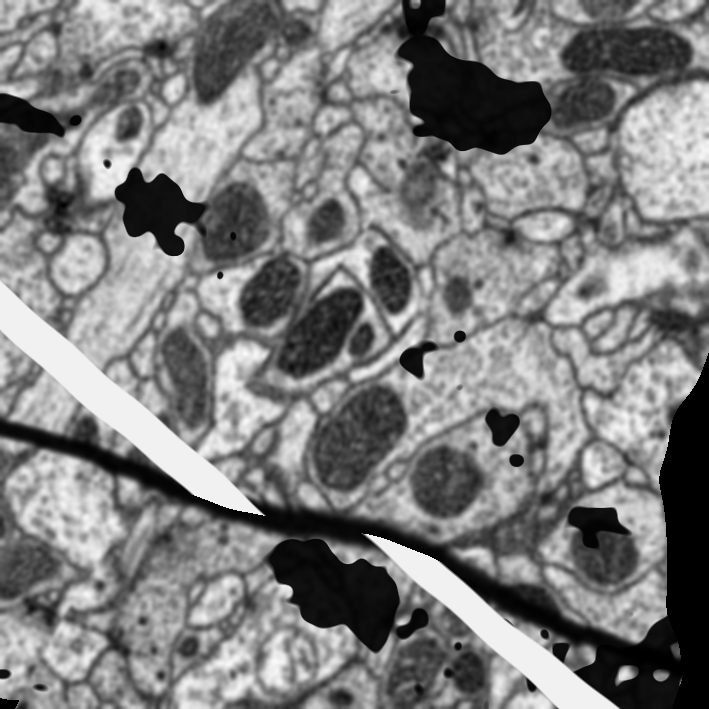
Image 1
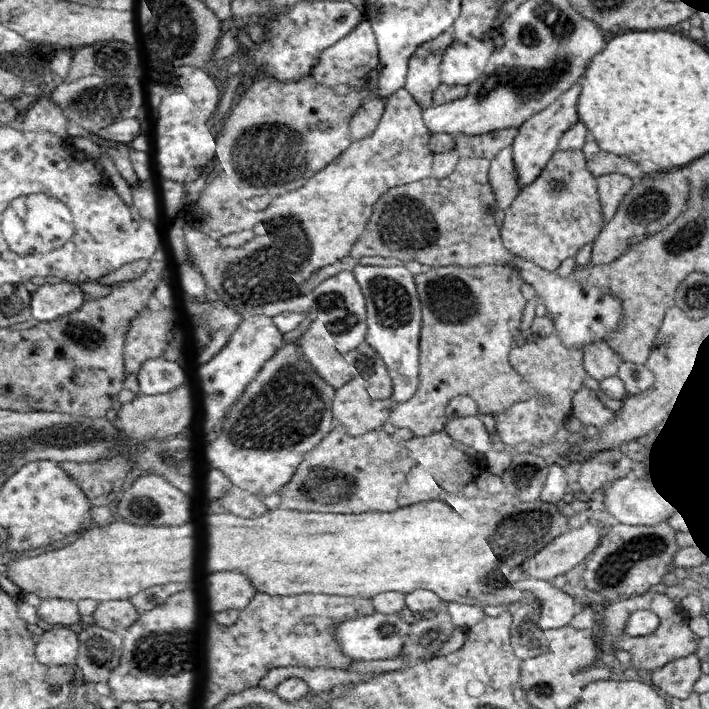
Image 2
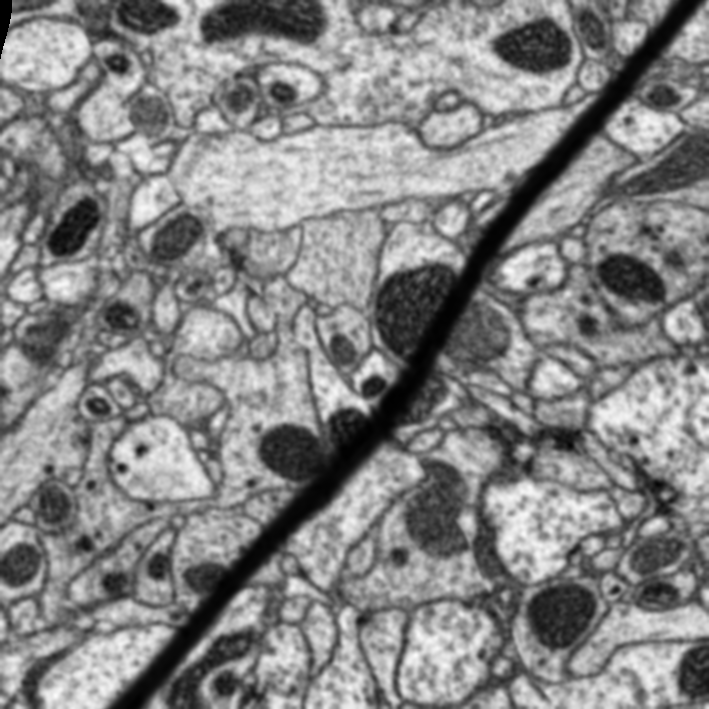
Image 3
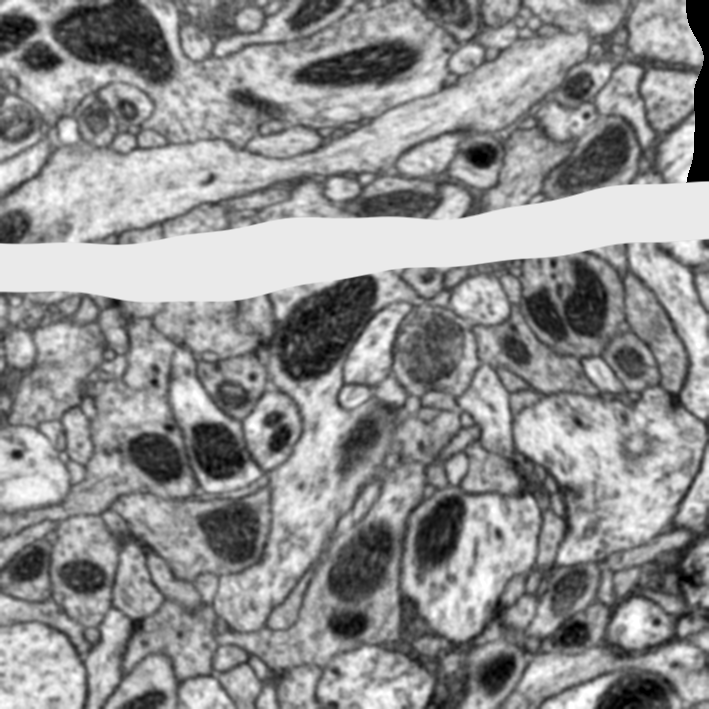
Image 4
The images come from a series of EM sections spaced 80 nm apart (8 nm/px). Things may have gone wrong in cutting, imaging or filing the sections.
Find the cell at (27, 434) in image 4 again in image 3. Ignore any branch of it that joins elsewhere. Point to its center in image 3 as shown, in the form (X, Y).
(154, 459)

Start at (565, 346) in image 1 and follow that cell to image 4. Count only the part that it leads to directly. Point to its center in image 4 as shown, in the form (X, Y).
(242, 686)

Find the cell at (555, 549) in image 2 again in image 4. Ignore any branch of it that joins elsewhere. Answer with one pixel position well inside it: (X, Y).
(8, 174)

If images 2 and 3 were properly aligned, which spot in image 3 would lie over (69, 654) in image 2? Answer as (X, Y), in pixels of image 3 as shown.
(618, 31)

